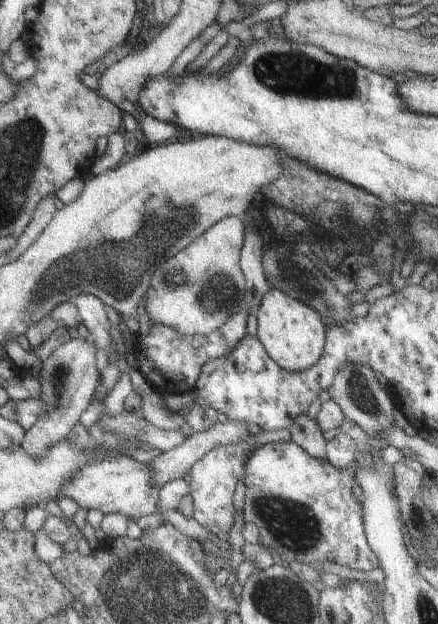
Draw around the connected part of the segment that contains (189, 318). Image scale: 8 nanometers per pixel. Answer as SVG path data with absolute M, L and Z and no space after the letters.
M227 216L208 228L190 244L172 256L152 273L150 288L146 290L145 310L151 322L174 328L180 334L210 334L224 326L232 316L247 310L244 304L246 280L240 270L240 250L244 244L243 217Z

